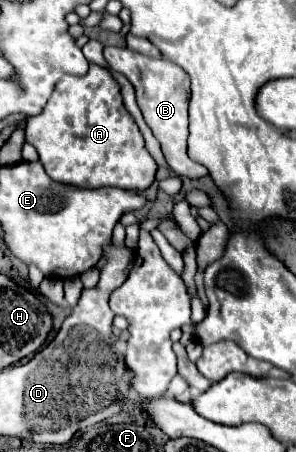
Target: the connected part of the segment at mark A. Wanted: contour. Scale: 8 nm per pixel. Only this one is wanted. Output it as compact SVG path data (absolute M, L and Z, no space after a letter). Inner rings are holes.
M94 63L84 77L66 75L42 113L28 117L26 141L42 155L46 173L60 183L76 183L88 189L120 187L144 191L156 177L156 161L146 151L144 137L122 103L118 81L110 69Z

